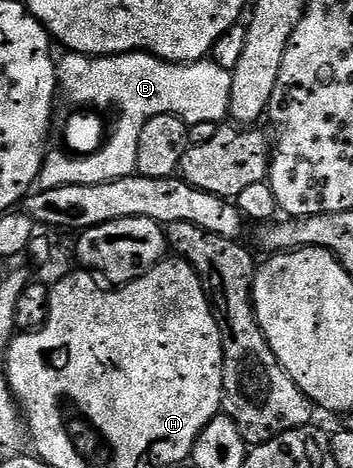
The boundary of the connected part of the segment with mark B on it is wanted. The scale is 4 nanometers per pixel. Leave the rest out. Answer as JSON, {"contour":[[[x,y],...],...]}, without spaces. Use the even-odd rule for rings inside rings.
{"contour":[[[141,52],[136,54],[117,54],[107,58],[89,58],[86,54],[63,53],[63,58],[57,59],[58,85],[64,98],[78,98],[78,105],[83,102],[98,102],[99,106],[114,105],[118,110],[118,130],[114,130],[114,142],[108,138],[101,149],[94,154],[69,158],[60,151],[51,149],[47,153],[42,171],[38,174],[36,183],[38,190],[51,190],[72,185],[92,185],[101,182],[114,182],[117,178],[129,178],[137,171],[136,148],[140,140],[140,132],[144,124],[152,116],[172,114],[182,119],[189,127],[202,123],[223,123],[230,113],[232,72],[220,68],[213,60],[203,60],[191,63],[166,62],[162,58],[153,57]]]}

